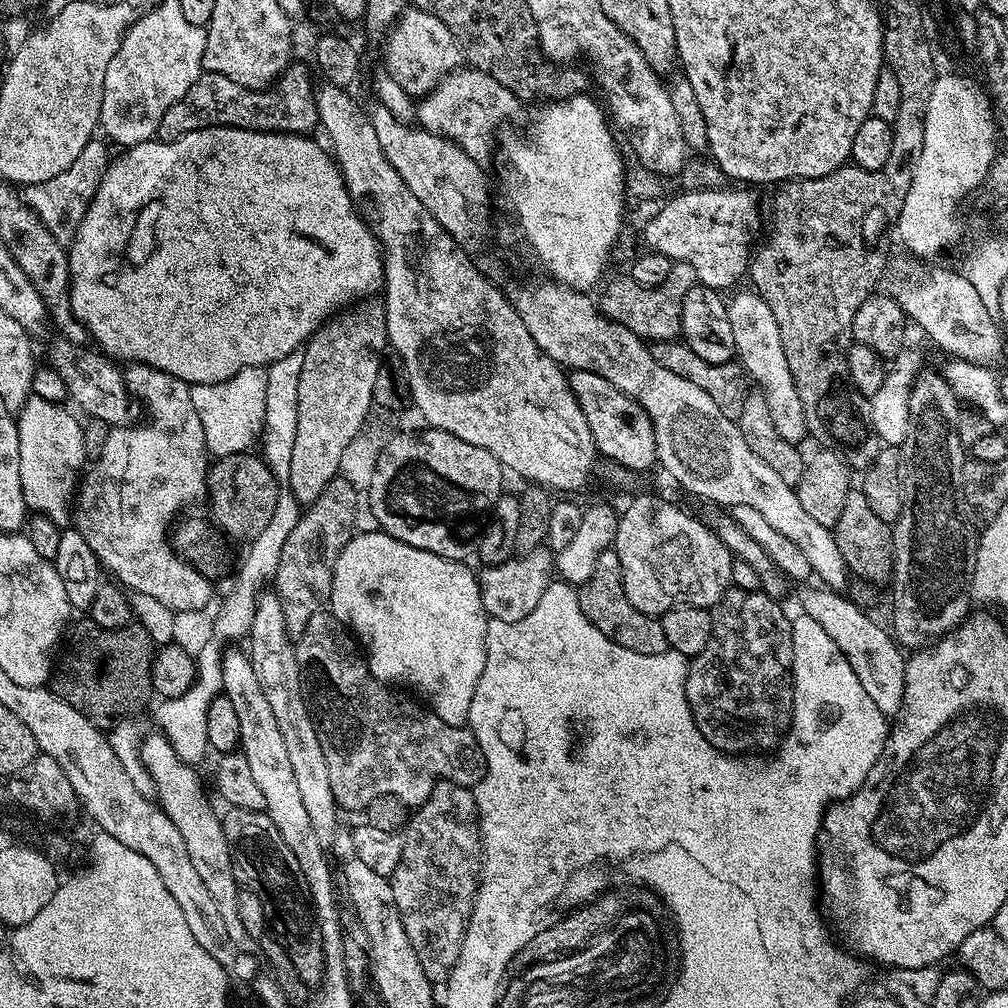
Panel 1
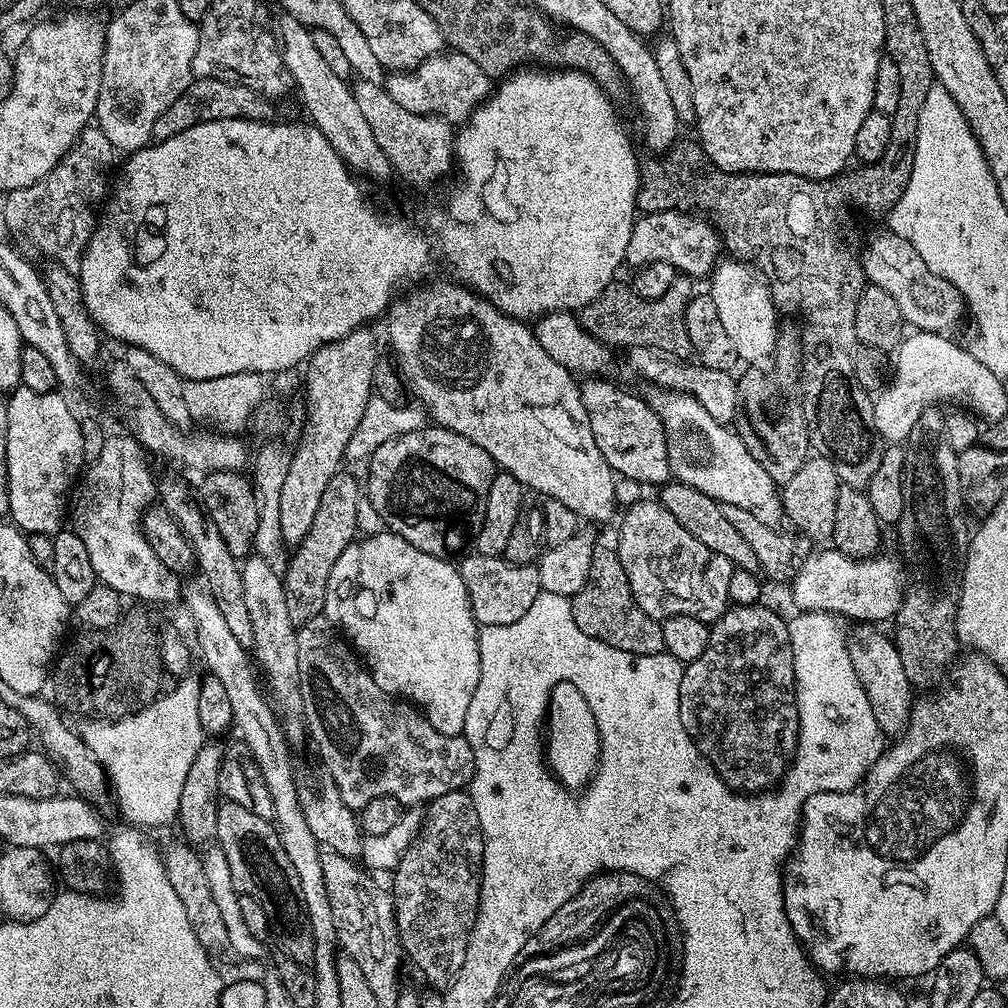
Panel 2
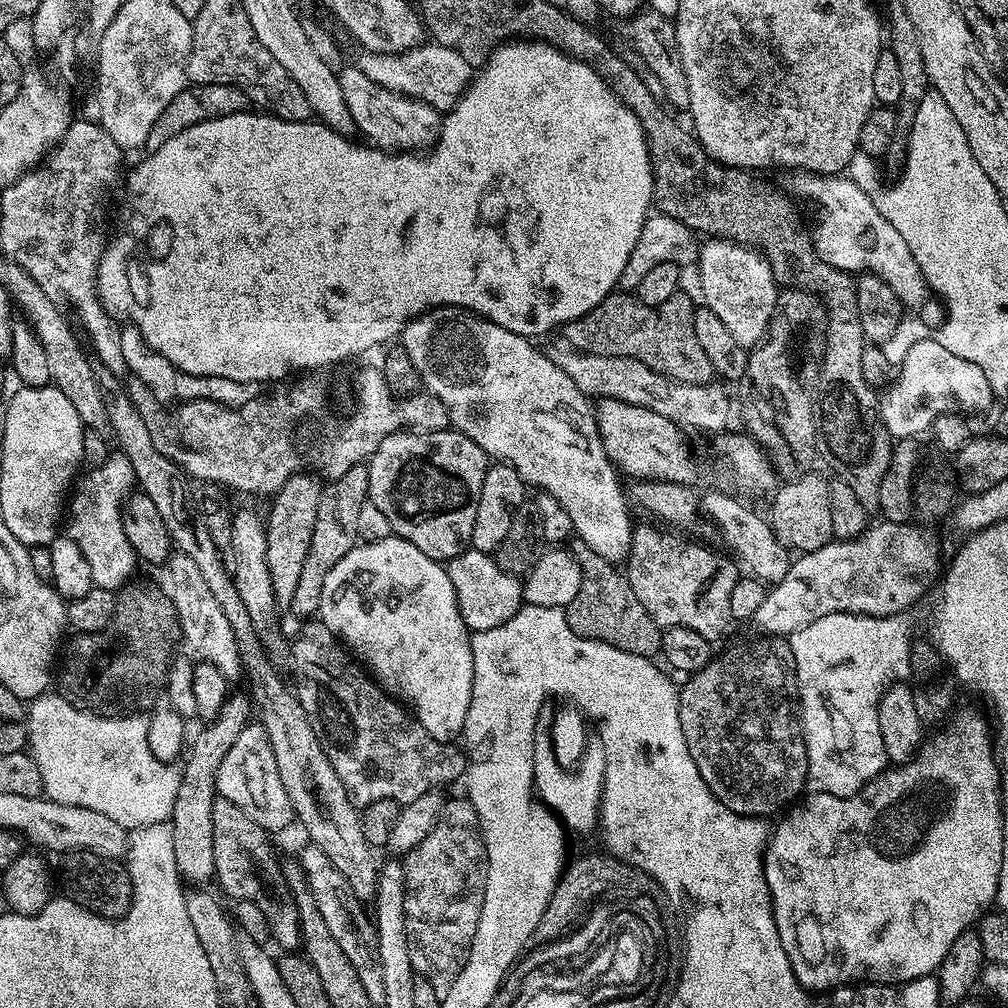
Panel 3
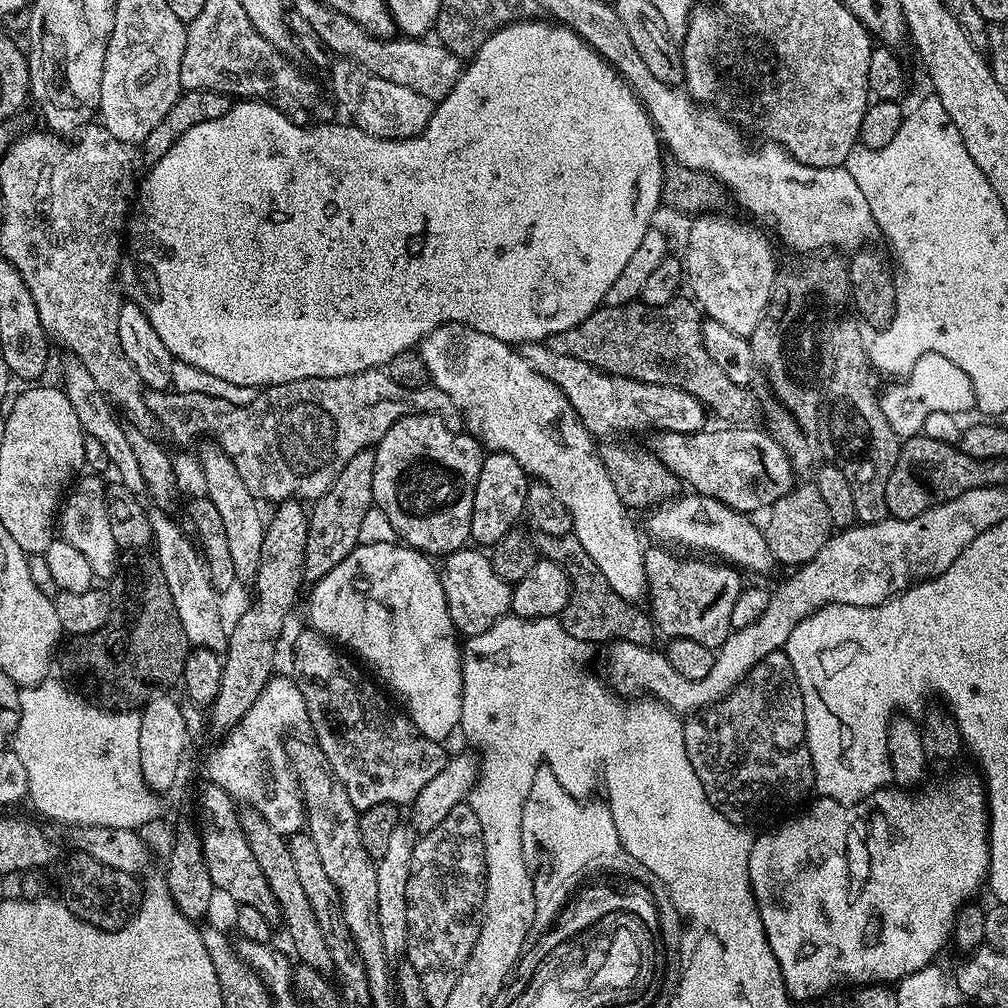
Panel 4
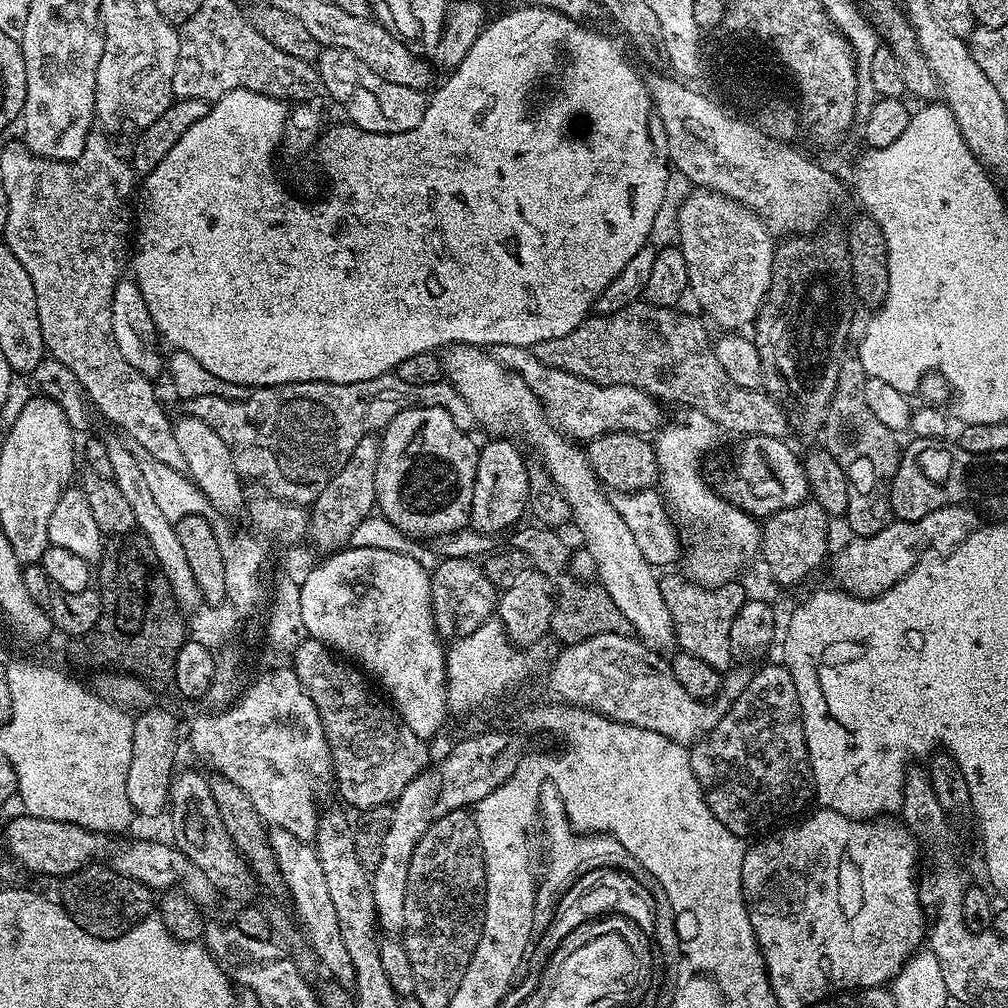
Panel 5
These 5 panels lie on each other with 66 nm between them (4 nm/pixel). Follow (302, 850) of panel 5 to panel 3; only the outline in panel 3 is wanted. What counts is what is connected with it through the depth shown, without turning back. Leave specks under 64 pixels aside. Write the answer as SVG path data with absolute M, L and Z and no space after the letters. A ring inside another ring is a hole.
M305 843L305 848L298 855L298 863L304 877L308 880L308 888L312 891L314 902L318 906L318 914L326 921L326 926L330 926L330 934L334 934L334 942L342 946L344 953L350 958L350 962L358 970L358 978L362 978L362 986L366 986L366 994L370 999L379 1001L382 996L382 974L378 957L374 951L373 941L364 933L364 924L355 916L357 898L349 888L346 878L338 874L334 862L322 854L322 850L317 844Z

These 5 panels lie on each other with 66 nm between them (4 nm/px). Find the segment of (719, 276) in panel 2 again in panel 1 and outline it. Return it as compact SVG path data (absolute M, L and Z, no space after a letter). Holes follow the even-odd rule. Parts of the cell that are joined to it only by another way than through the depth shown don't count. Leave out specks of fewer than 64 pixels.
M755 290L740 292L733 300L727 301L730 330L734 330L734 346L736 356L749 377L756 379L759 391L766 398L766 406L770 406L770 418L774 418L774 426L778 426L778 434L787 440L800 442L806 436L806 414L802 410L802 398L798 398L798 390L794 386L794 378L790 374L790 366L786 366L786 354L782 346L782 338L778 334L778 322L774 322L774 314L770 314L770 306Z

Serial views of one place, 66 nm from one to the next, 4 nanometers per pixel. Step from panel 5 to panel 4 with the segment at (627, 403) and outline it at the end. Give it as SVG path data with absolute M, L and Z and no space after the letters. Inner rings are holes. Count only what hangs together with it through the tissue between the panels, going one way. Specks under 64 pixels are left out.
M544 342L521 344L518 355L526 358L531 371L544 376L560 389L560 394L568 400L569 409L576 413L576 419L583 422L585 433L593 437L612 438L615 432L628 432L631 428L694 433L705 427L704 405L684 390L661 384L643 384L625 376L612 376L573 356L551 352Z

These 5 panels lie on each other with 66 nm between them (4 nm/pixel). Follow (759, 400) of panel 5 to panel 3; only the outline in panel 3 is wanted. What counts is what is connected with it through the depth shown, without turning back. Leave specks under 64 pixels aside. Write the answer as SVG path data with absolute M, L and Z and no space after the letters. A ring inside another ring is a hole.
M613 291L611 296L598 302L594 310L563 325L562 333L568 339L567 347L599 356L634 358L677 384L711 384L714 373L710 358L706 358L694 331L697 305L692 304L686 292L677 292L662 302L662 306L655 308L646 306L627 291Z

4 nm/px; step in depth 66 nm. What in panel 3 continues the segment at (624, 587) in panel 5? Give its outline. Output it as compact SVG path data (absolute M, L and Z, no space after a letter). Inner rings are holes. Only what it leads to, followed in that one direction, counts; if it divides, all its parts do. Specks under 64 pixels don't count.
M445 306L442 308L433 308L430 314L418 316L410 321L404 328L402 333L402 347L406 350L406 354L410 358L410 362L414 366L414 370L420 376L420 383L423 391L429 396L438 398L438 402L442 402L446 413L446 420L455 431L466 434L466 438L470 438L470 442L474 442L487 452L493 461L509 464L514 470L518 470L518 474L524 479L525 485L532 486L537 484L541 493L551 493L554 498L560 501L570 516L570 522L574 526L575 535L581 536L583 547L592 549L594 554L599 556L607 556L613 562L620 562L627 557L628 547L632 541L632 530L634 520L628 517L628 512L624 509L624 498L626 500L626 492L616 485L616 476L618 472L615 467L610 466L608 455L603 452L600 446L600 435L594 427L594 408L591 403L586 402L585 397L577 393L574 382L568 380L568 375L560 370L556 364L552 363L551 357L536 356L536 352L532 348L528 348L529 341L521 338L513 332L504 332L502 326L497 324L489 324L485 316L474 316L471 312L462 308L453 308Z

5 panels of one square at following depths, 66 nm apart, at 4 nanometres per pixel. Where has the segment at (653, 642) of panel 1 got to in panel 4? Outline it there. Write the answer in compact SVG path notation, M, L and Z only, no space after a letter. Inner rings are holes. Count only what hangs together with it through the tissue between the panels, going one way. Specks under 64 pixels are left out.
M539 533L535 537L537 553L543 559L554 561L560 569L568 575L568 582L572 585L572 592L568 595L568 601L564 611L558 619L566 630L574 638L583 640L585 645L603 645L605 642L625 640L631 644L651 645L652 632L654 633L654 621L647 611L639 612L631 599L620 596L610 586L606 578L602 578L602 570L594 566L592 556L586 554L582 542L578 542L575 534L562 537L551 537L550 534Z

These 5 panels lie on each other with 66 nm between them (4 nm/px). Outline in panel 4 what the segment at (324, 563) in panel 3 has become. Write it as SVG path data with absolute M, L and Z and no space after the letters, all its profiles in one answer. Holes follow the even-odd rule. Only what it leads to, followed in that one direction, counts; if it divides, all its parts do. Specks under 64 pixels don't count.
M372 448L362 450L342 466L342 474L334 478L330 490L322 494L311 505L308 514L308 533L304 551L305 581L321 580L338 562L342 562L360 543L358 530L362 530L362 518L374 507L372 491L374 490L374 462L376 453Z

